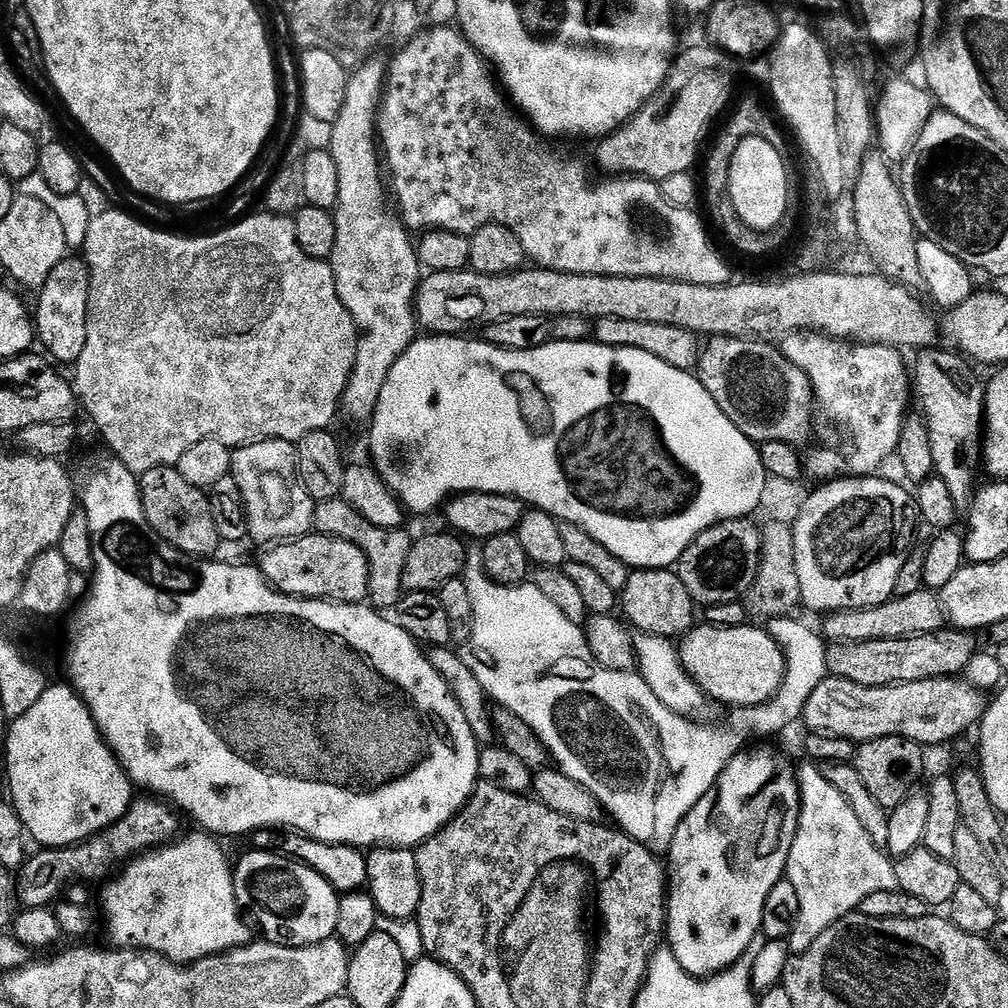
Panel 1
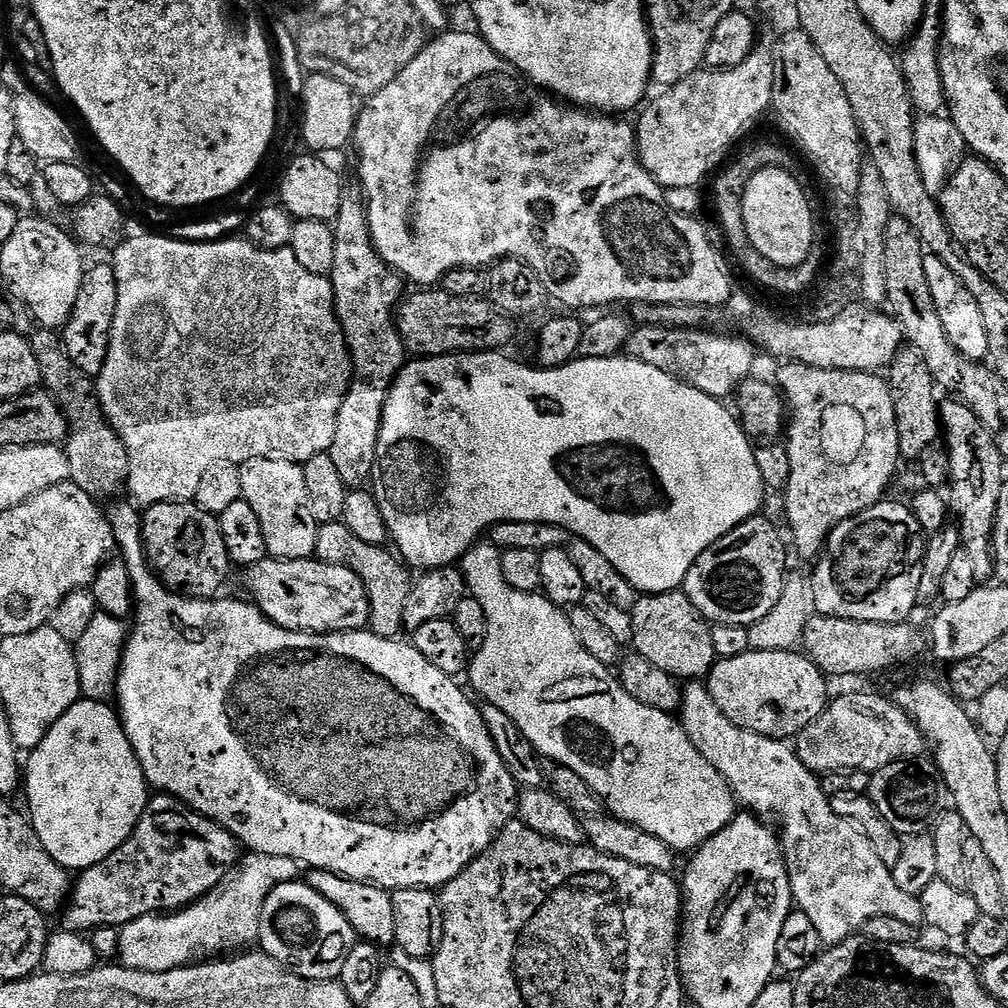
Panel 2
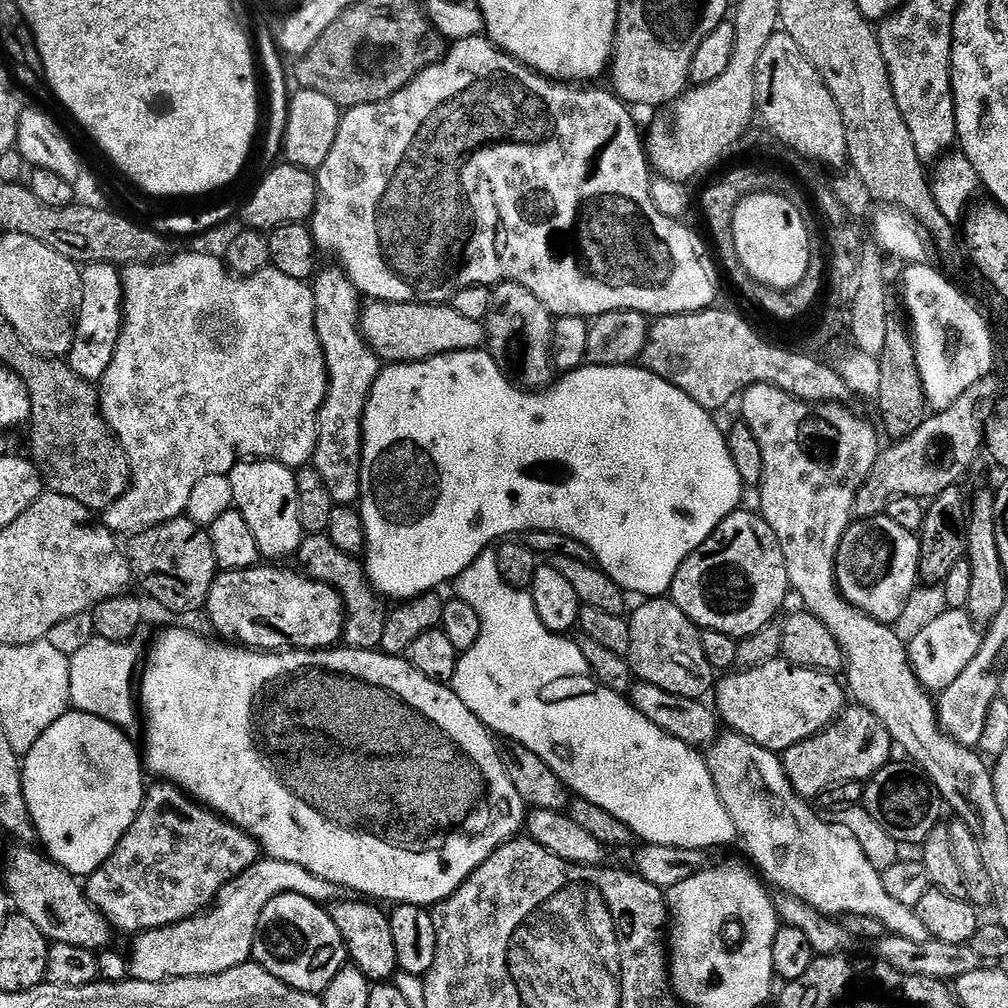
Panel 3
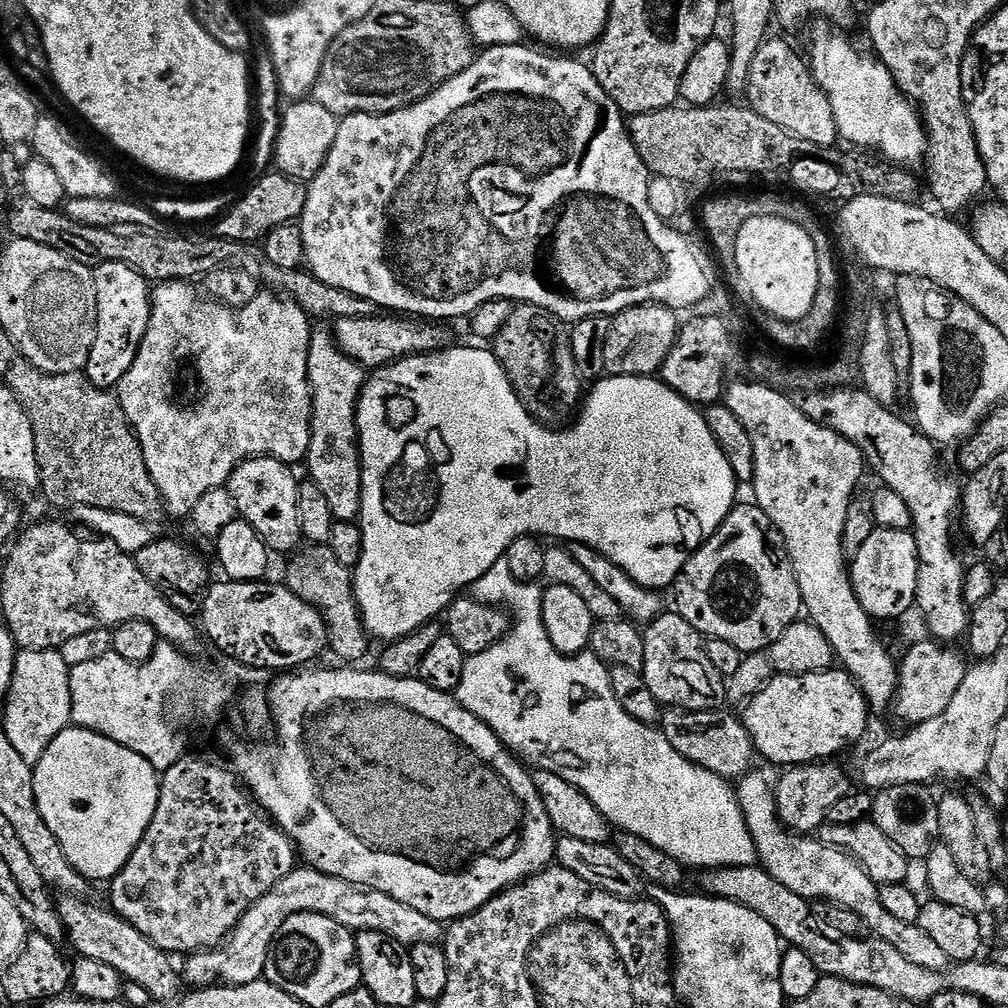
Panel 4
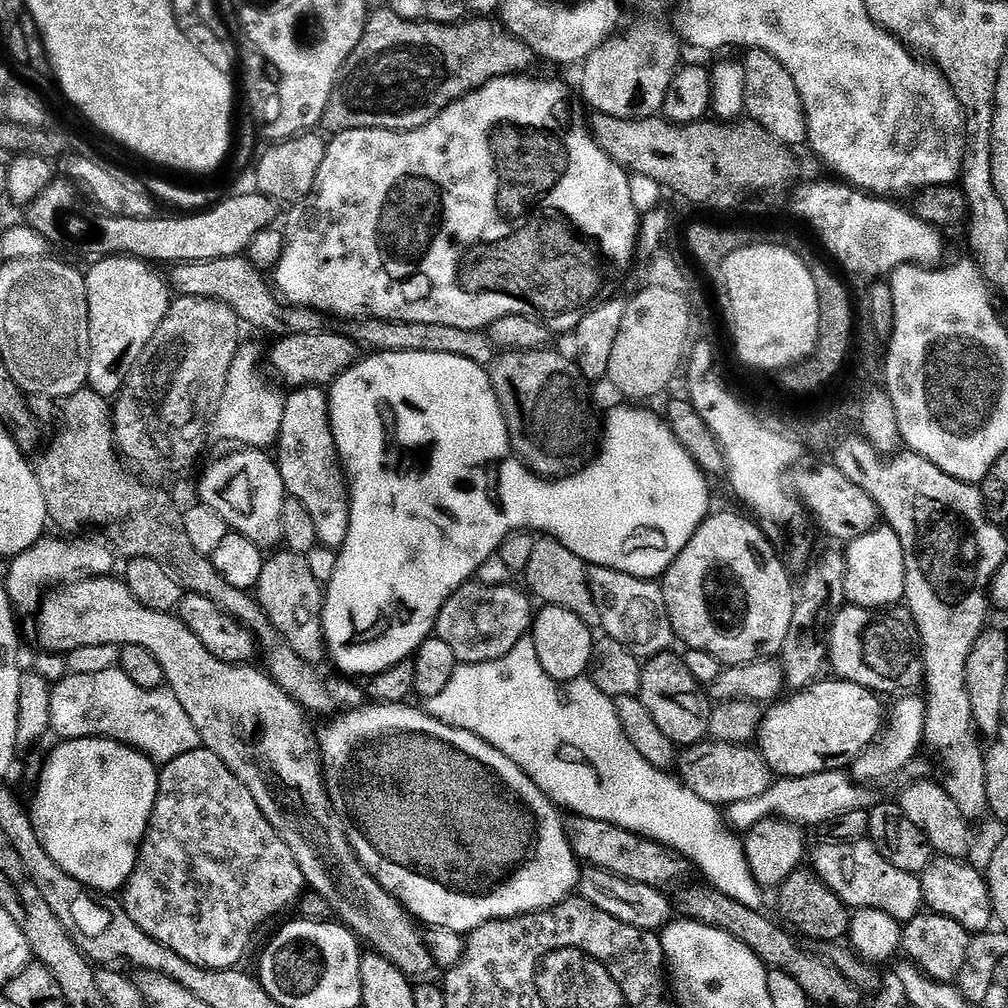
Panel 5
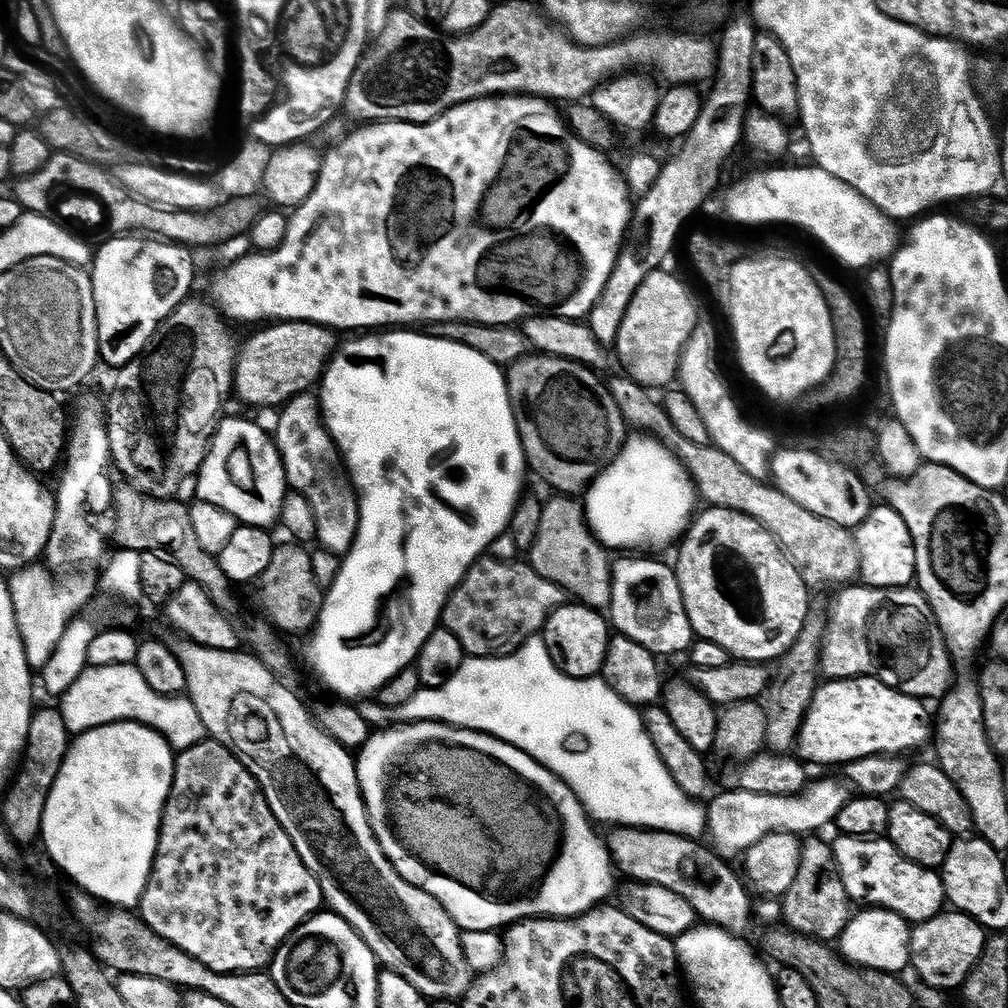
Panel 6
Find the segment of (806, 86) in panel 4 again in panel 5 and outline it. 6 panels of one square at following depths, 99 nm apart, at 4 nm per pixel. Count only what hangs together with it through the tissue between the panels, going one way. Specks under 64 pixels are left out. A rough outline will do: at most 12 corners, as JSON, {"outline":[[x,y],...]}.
{"outline":[[752,48],[745,113],[781,144],[808,139],[794,78]]}

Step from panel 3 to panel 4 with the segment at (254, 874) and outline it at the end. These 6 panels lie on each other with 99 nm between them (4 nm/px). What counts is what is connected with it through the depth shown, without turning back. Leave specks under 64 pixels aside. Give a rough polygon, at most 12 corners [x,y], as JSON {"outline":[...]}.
{"outline":[[288,872],[215,948],[189,953],[191,987],[264,976],[292,912],[435,945],[443,925],[372,887]]}

